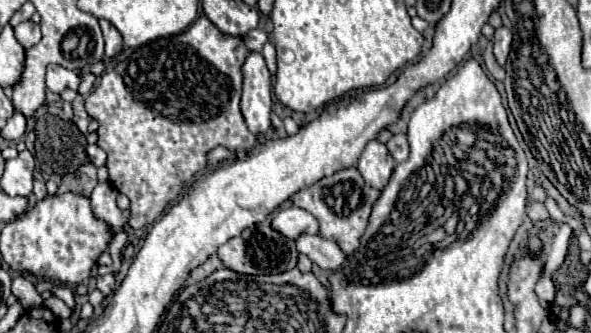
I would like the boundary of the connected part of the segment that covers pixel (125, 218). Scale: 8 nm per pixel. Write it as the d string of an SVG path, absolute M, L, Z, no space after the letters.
M109 181L99 183L91 194L91 206L98 219L111 225L111 232L115 235L128 226L131 211L121 210L116 204L117 189Z

